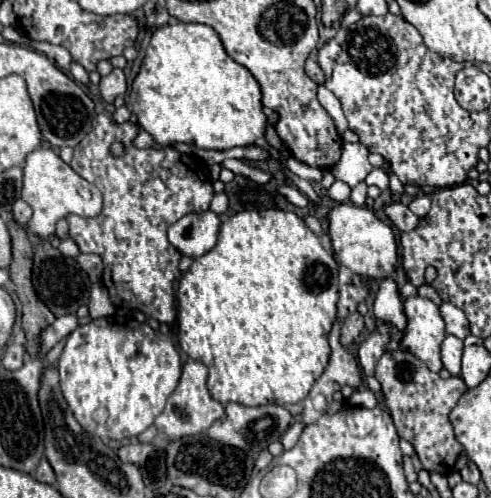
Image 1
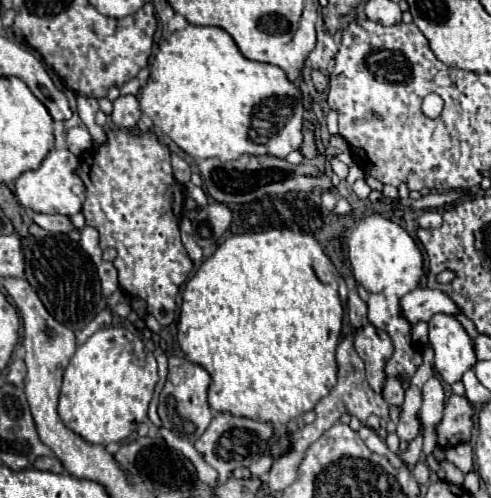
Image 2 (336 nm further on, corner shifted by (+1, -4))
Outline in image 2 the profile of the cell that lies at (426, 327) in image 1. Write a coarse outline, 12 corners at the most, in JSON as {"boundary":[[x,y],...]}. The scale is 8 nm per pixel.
{"boundary":[[452,315],[430,319],[434,369],[446,383],[474,369],[474,343]]}

